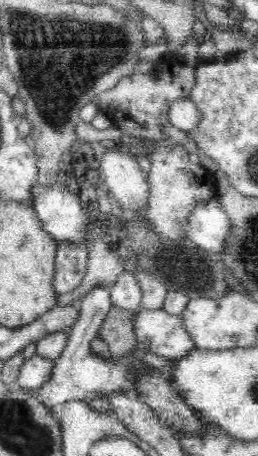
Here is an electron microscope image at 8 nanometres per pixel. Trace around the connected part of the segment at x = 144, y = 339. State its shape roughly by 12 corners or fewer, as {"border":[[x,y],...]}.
{"border":[[138,310],[135,350],[180,360],[195,348],[181,317]]}

